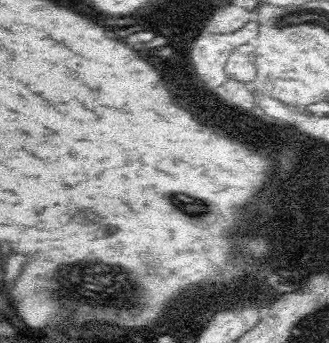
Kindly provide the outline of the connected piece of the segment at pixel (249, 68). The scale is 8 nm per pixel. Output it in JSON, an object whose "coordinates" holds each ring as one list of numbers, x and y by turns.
{"coordinates":[[252,44,234,47,234,49,230,50,223,67,226,81,231,79,232,81,252,86,257,77,254,59,254,47]]}

